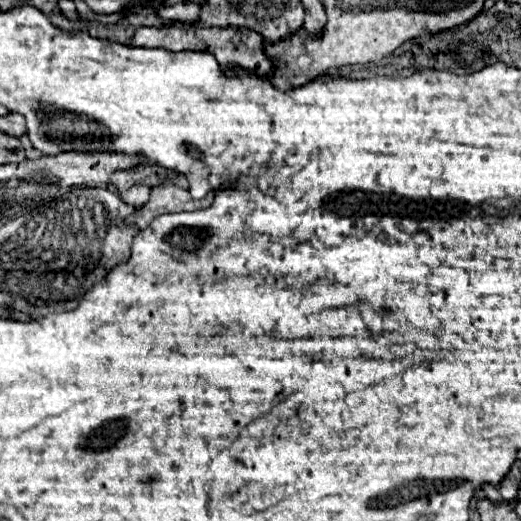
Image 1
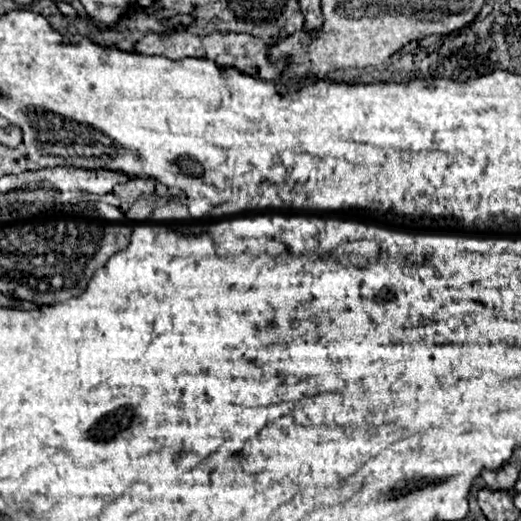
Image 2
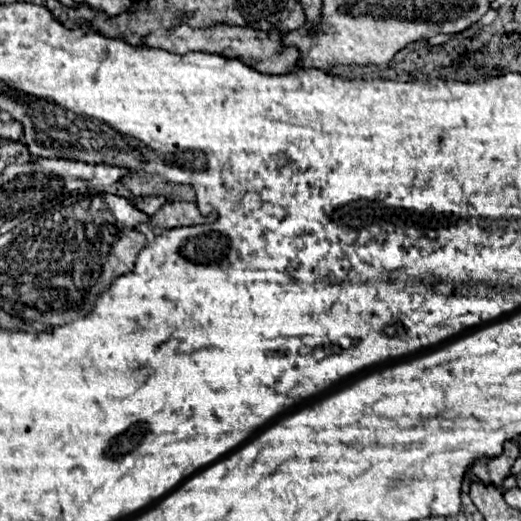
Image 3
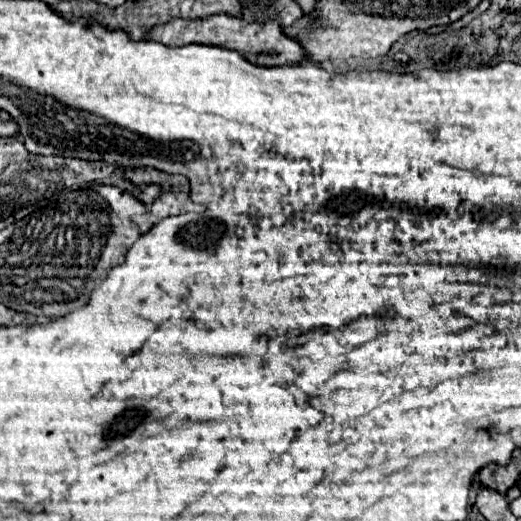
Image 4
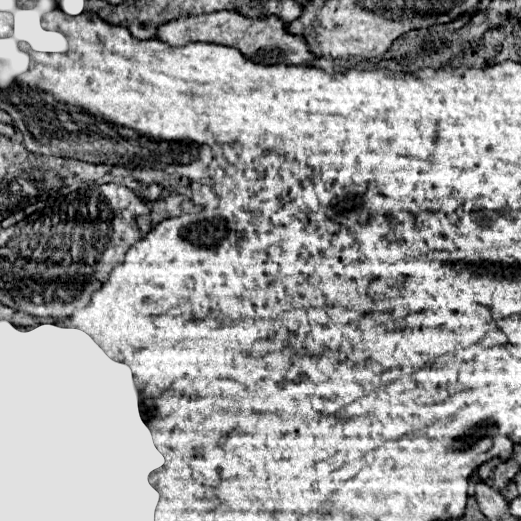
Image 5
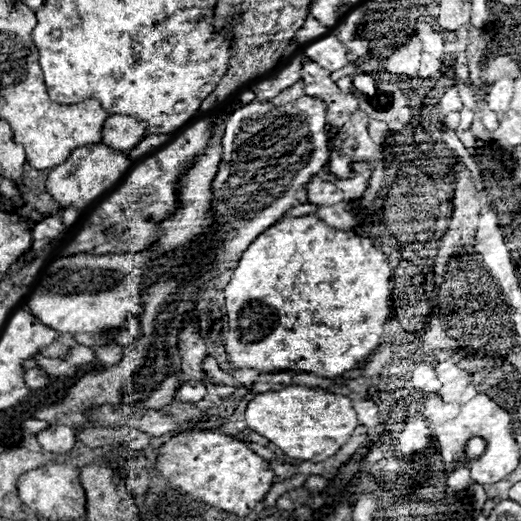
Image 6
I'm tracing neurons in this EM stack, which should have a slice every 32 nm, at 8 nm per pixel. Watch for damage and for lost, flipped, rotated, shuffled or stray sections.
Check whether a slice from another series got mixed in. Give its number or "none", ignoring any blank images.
6

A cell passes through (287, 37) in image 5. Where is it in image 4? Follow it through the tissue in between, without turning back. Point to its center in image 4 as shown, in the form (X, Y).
(263, 44)

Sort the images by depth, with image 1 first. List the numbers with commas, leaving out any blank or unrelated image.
1, 2, 3, 4, 5

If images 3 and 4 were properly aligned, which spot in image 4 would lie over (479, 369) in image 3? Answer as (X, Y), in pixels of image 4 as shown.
(488, 383)

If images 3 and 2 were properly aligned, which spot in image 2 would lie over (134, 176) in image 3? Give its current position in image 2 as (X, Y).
(128, 183)

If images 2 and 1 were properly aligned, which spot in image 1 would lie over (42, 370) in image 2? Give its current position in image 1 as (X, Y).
(41, 380)

